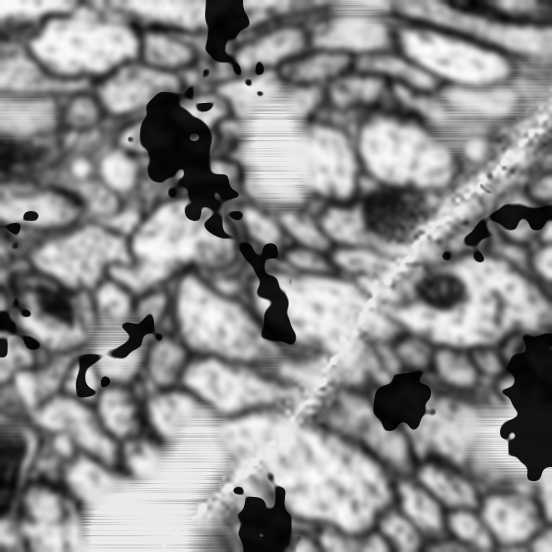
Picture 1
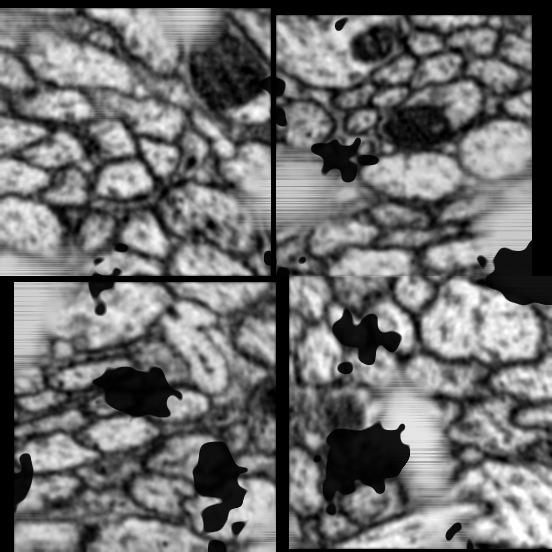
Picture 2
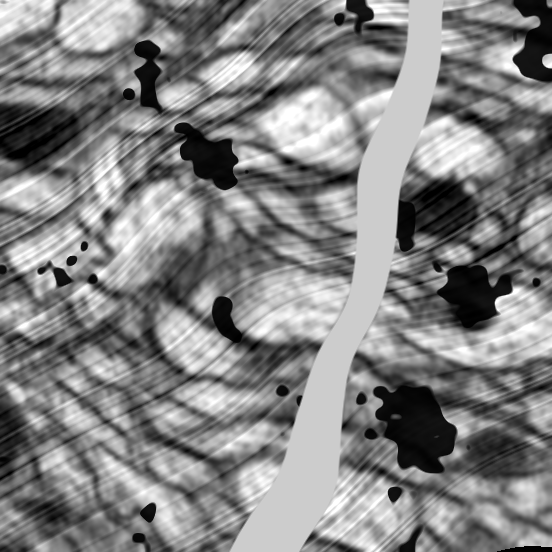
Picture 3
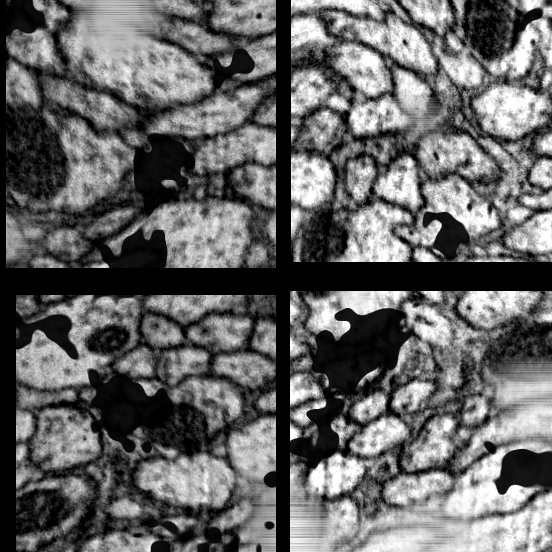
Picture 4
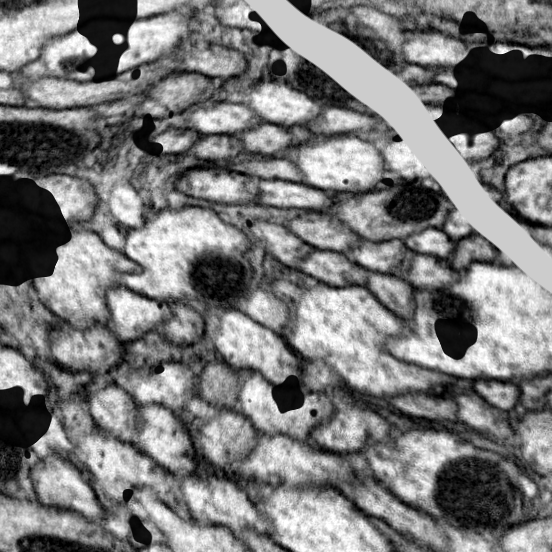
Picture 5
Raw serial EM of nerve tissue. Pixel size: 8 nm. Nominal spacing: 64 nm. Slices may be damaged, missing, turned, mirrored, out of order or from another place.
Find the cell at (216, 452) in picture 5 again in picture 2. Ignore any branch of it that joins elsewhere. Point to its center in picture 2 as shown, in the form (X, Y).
(60, 147)

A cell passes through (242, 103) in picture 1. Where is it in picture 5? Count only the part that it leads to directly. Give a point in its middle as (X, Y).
(277, 103)

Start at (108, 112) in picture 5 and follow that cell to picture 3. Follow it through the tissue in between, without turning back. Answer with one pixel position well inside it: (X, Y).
(102, 93)

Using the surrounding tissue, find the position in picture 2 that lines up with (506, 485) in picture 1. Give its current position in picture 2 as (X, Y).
(331, 394)

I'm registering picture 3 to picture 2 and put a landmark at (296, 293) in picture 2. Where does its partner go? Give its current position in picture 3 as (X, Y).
(534, 541)

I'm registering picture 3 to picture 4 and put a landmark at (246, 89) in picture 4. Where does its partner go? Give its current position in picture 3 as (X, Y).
(213, 455)

